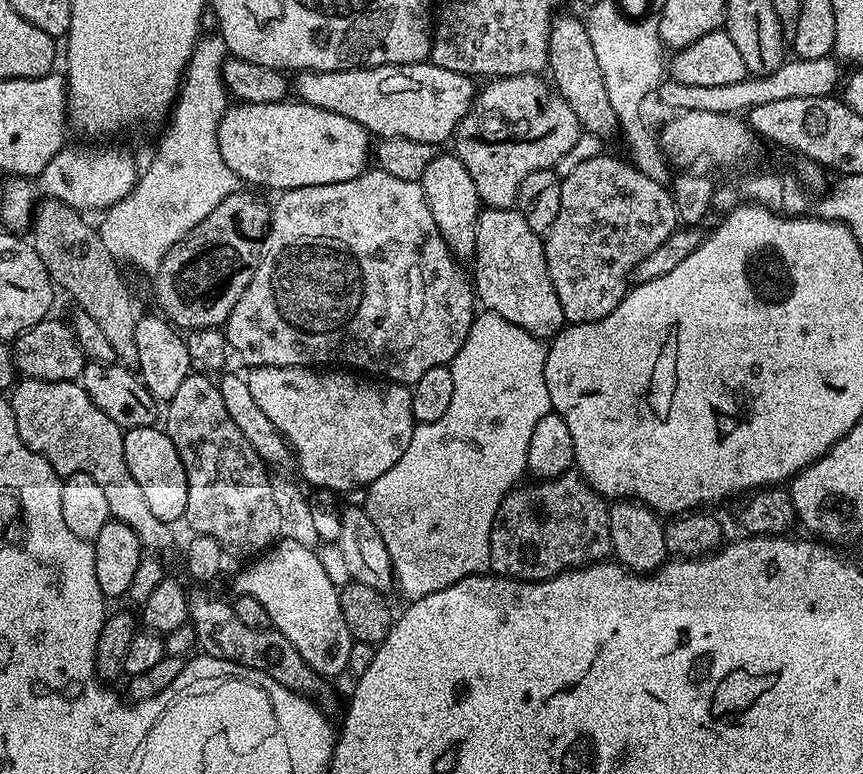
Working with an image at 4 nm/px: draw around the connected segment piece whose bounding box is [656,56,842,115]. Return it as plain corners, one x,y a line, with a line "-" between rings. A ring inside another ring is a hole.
835,57
786,60
773,74
768,76
749,76
742,82
727,86
688,86
671,78
665,79
656,91
661,102
678,112
688,110
707,110
710,113
730,113
737,115
751,111
754,106
776,102
785,98
808,98
829,96
835,93
842,80
841,65

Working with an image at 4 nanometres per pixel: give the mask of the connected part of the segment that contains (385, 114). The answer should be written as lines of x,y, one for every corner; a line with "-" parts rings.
421,62
419,64
387,64
386,66
378,66
377,68
351,68
345,72
302,72
295,77
294,80
294,92
296,92
301,101
315,108
321,108
322,110
330,110
331,112
337,112
342,114
346,118
350,118
354,122
361,124
365,130
367,130
373,137
387,138
390,136
397,136
398,138
414,138
414,142
426,142
427,144
435,144
437,146
443,145
443,140
451,141
453,139
456,128
462,122
462,118
469,110
472,109
472,101
476,98
478,91
473,77
463,76
458,74
454,70
442,70
442,66
433,64
431,62

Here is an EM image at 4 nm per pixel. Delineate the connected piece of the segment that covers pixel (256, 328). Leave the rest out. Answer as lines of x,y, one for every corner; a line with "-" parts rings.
366,170
360,176
350,178
346,182
290,188
281,191
277,196
280,197
277,198
276,204
274,200
271,205
272,223
268,225
268,234
264,237
264,251
261,252
260,261
254,270
254,278
250,278
250,286
242,290
242,298
238,298
234,310
228,316
227,347
233,353
236,351
252,368
343,366
348,370
359,370
372,378
383,378
385,381
405,386
416,384
418,378
422,378
426,370
434,370
434,366
451,365
462,342
466,342
472,325
474,284
469,273
467,276
460,269
463,267
446,246
434,222
434,214
430,214
426,194
419,182
394,178
394,174
386,174
379,170

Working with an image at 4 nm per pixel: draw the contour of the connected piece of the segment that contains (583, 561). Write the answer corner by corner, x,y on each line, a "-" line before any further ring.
575,470
563,472
560,476
553,476
551,478
541,479
539,482
532,482
536,484
528,484
517,486
504,496
504,501
501,502
499,510
496,511
496,517
492,523
490,530
490,562
489,569
497,576
507,576
512,582
539,582
541,580
552,580
556,576
560,576
564,572
570,572
577,568
585,567
589,564
597,562
604,562
612,556
612,543
610,542
610,518
608,517
608,510
610,507
609,501
605,497
597,494
596,491
584,481
583,476

